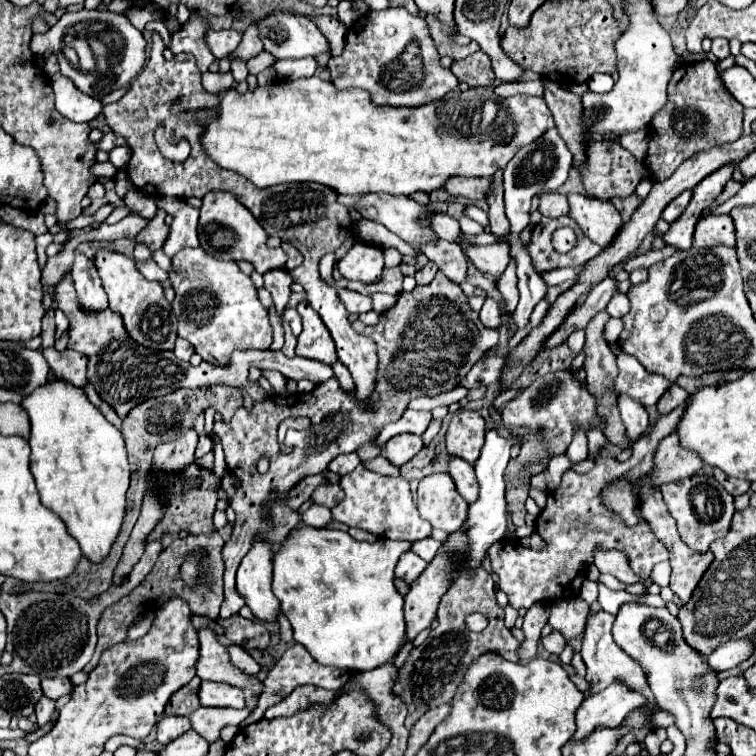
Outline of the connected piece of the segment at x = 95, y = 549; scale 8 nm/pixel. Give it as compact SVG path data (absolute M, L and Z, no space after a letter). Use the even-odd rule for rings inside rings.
M50 380L26 396L20 406L30 418L30 472L42 504L66 522L84 556L102 562L122 526L124 494L130 482L130 464L120 430L92 408L82 388L72 388L66 380Z

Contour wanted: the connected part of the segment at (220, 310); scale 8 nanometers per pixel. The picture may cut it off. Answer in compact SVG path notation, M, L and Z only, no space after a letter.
M182 248L172 258L170 282L176 290L172 310L178 316L178 336L186 338L202 360L228 364L234 350L266 350L272 344L268 310L256 294L250 276L242 274L236 262L206 256L202 248Z

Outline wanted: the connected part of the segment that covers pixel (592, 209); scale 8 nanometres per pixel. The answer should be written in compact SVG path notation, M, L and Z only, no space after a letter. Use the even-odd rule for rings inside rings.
M568 194L568 216L582 232L602 248L606 248L622 226L622 218L610 200L588 198L584 194Z

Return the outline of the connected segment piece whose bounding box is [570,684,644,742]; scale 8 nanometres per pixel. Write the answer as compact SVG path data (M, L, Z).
M612 684L610 688L586 696L576 712L576 732L570 742L584 740L598 726L616 728L630 710L644 704L644 698L622 684Z

